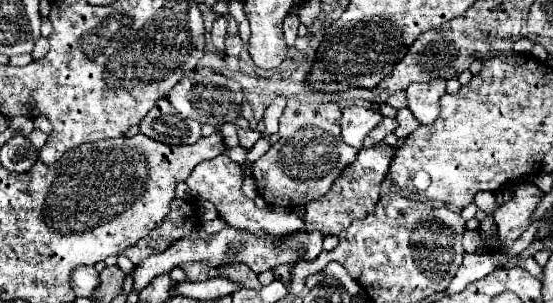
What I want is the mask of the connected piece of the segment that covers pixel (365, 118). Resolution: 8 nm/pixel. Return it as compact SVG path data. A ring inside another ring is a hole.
M345 106L341 118L341 138L345 144L361 150L365 136L383 120L379 112L359 106Z

